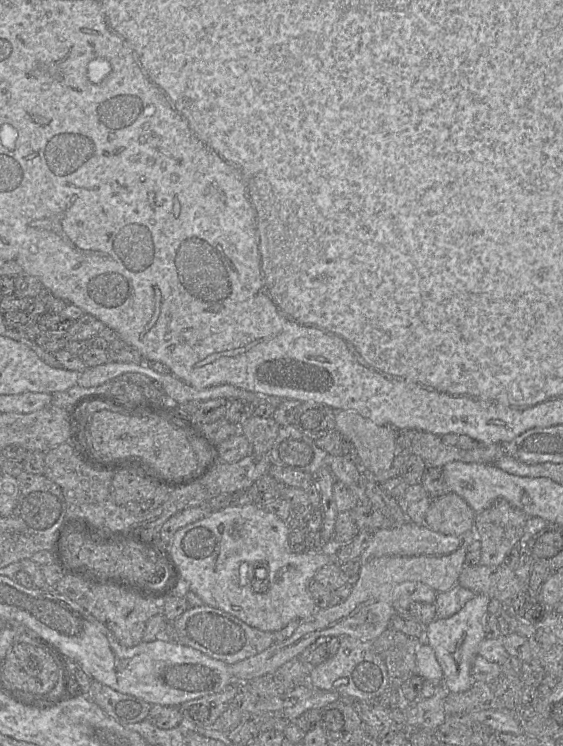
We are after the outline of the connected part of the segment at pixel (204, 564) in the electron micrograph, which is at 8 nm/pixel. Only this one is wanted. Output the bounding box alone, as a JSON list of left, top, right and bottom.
[170,503,334,632]

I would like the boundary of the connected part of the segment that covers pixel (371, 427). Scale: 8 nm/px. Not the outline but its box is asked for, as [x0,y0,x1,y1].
[335,410,401,475]

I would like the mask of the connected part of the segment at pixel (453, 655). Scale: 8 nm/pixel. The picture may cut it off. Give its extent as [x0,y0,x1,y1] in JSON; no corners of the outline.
[423,594,490,693]

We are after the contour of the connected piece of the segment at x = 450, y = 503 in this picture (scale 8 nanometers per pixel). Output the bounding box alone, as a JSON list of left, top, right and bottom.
[424,492,476,535]

